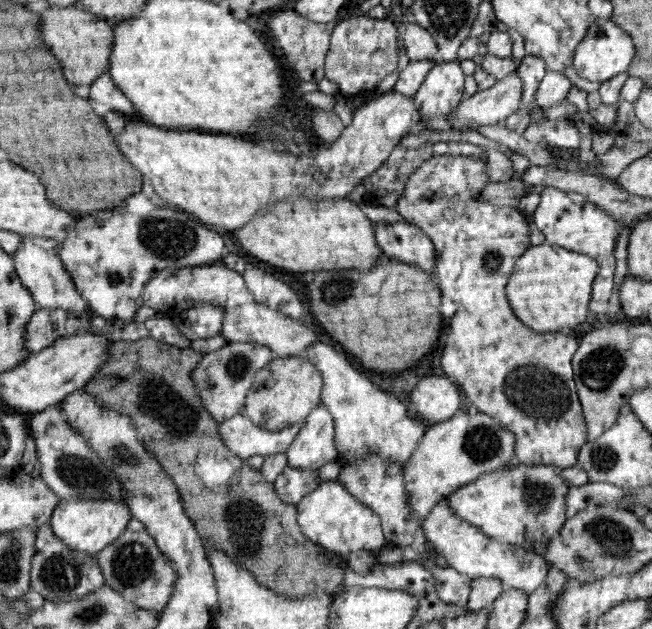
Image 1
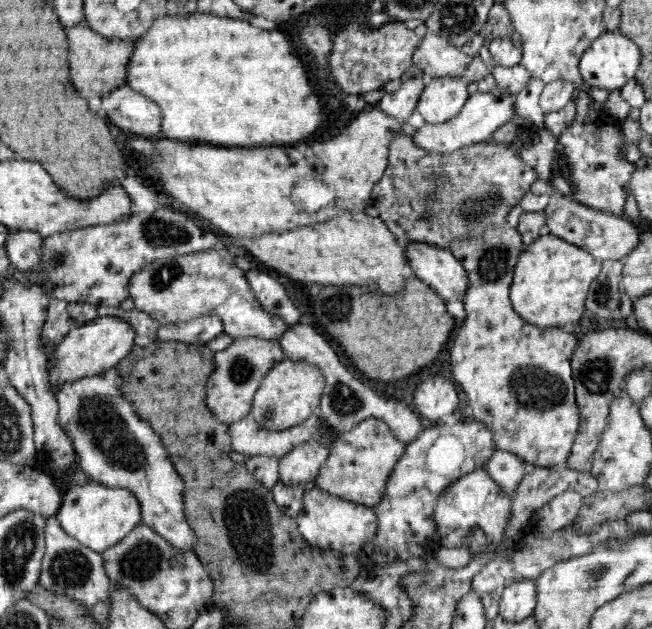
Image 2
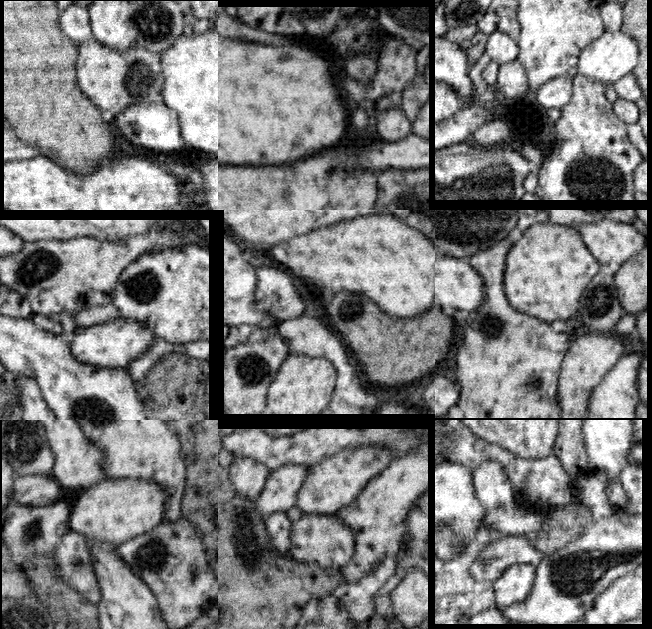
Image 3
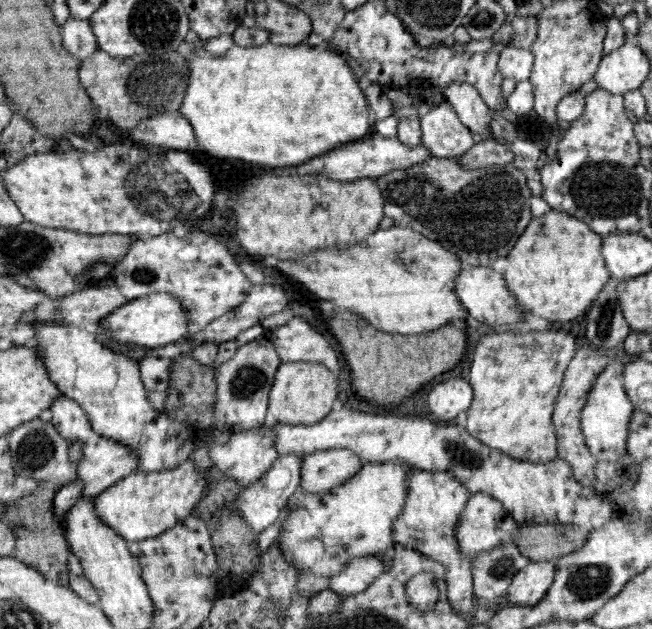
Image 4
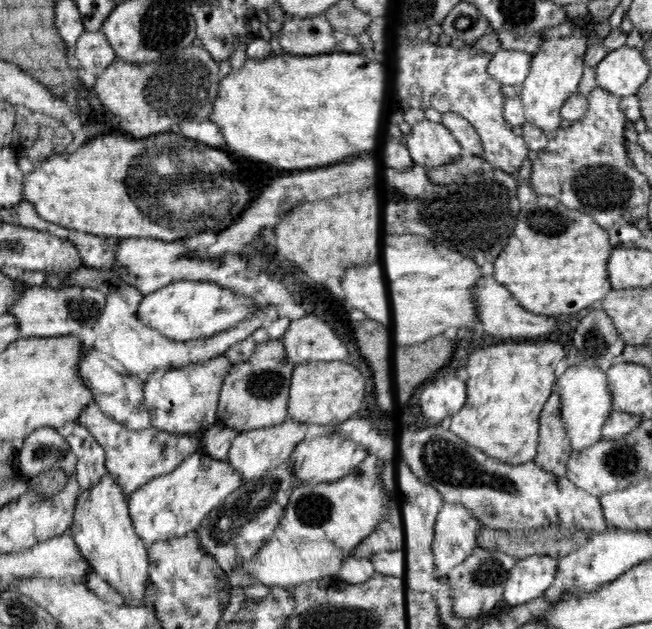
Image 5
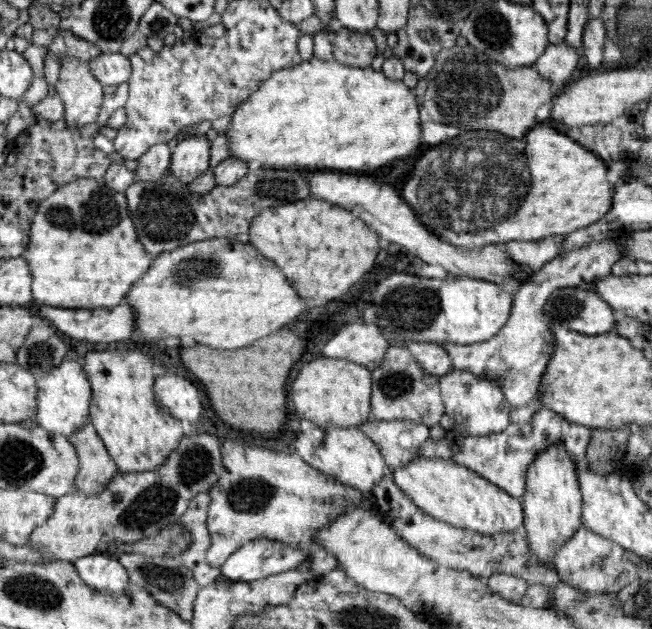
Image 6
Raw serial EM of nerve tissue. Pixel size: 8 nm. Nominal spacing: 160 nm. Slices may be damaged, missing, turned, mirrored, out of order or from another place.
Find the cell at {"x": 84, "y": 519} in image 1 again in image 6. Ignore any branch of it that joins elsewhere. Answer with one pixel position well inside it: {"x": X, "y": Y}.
{"x": 448, "y": 492}

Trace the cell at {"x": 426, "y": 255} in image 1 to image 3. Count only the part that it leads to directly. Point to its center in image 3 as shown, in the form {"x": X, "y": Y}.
{"x": 453, "y": 282}

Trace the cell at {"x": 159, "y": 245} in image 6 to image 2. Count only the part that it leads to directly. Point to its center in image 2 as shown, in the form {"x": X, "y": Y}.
{"x": 464, "y": 191}

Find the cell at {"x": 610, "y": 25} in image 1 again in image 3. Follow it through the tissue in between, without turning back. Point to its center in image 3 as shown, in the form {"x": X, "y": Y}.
{"x": 610, "y": 58}

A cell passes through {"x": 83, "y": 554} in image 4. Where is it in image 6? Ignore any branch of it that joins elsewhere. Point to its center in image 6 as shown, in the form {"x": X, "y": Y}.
{"x": 551, "y": 499}

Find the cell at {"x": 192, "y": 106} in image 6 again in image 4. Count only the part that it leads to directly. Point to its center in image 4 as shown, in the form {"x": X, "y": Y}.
{"x": 380, "y": 42}

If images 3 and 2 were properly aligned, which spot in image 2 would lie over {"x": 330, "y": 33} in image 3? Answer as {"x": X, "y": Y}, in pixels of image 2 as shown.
{"x": 336, "y": 27}

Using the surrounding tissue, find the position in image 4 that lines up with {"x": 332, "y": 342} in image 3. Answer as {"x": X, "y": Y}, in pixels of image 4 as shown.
{"x": 326, "y": 348}

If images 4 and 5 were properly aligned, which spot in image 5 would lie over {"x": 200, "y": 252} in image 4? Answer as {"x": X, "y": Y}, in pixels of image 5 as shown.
{"x": 215, "y": 252}

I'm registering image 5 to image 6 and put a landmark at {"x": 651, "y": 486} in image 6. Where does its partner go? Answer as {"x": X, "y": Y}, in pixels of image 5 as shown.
{"x": 6, "y": 486}

